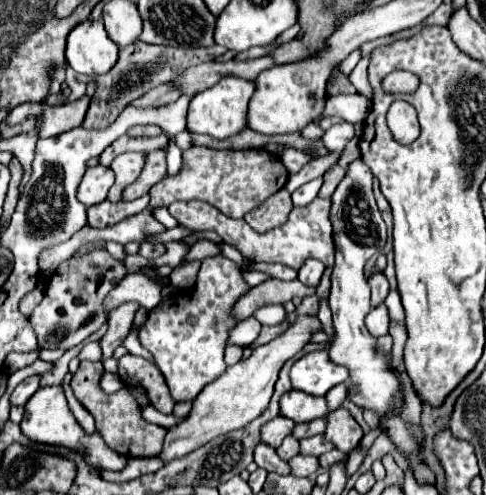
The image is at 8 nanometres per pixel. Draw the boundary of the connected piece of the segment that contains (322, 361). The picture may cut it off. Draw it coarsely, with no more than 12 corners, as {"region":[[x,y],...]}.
{"region":[[311,351],[291,367],[293,389],[325,395],[347,381],[347,367]]}

